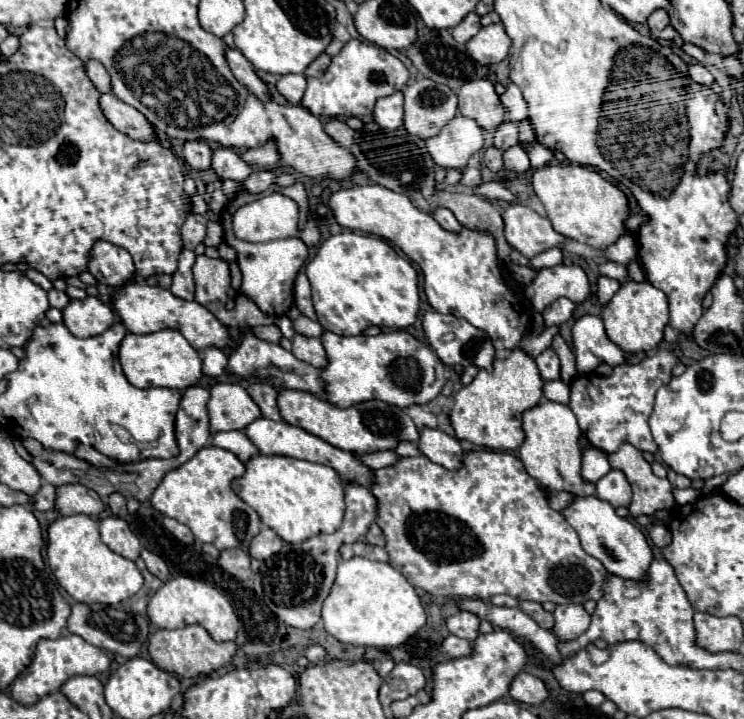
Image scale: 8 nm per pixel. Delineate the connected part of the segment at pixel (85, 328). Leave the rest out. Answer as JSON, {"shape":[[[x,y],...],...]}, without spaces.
{"shape":[[[86,297],[84,301],[70,301],[68,307],[62,309],[64,325],[76,337],[92,337],[100,335],[114,325],[114,311],[96,297]]]}

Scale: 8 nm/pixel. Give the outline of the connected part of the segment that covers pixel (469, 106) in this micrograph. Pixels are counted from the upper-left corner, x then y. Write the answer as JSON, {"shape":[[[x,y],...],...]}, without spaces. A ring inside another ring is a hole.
{"shape":[[[488,79],[468,81],[458,91],[458,111],[470,119],[474,119],[482,129],[496,129],[504,121],[504,107],[494,91],[494,85]]]}

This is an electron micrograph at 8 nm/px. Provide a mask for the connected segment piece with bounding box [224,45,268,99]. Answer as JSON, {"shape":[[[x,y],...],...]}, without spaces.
{"shape":[[[224,45],[224,55],[226,55],[226,61],[228,61],[234,77],[236,77],[250,93],[254,93],[254,95],[260,97],[260,99],[266,99],[266,97],[268,97],[268,87],[266,87],[266,83],[254,73],[252,63],[250,63],[238,49],[232,49],[232,47],[228,47],[228,45]]]}

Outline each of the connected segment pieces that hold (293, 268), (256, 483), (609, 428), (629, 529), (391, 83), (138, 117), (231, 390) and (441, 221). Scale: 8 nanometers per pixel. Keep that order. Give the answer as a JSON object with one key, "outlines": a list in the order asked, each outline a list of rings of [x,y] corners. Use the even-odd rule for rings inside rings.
{"outlines":[[[[296,181],[290,187],[272,185],[264,193],[256,193],[256,195],[240,189],[236,193],[236,197],[228,203],[228,207],[222,211],[222,221],[220,223],[224,227],[224,241],[230,247],[234,247],[236,255],[238,255],[236,261],[238,261],[238,267],[242,271],[242,285],[240,285],[238,293],[244,295],[244,297],[248,297],[248,299],[252,299],[262,313],[266,313],[270,317],[282,317],[294,305],[294,293],[292,293],[294,291],[294,279],[296,279],[300,267],[308,259],[308,247],[300,239],[296,239],[296,237],[274,239],[274,241],[266,241],[266,243],[246,243],[246,241],[236,239],[234,233],[232,233],[232,211],[234,211],[234,207],[242,207],[242,205],[254,201],[254,199],[260,199],[260,197],[271,193],[282,193],[282,195],[286,195],[286,197],[290,197],[290,199],[294,199],[298,203],[298,207],[300,207],[300,223],[298,223],[298,227],[304,229],[310,205],[308,205],[308,199],[306,199],[306,189],[304,189],[304,185],[300,181]]],[[[254,455],[246,463],[246,473],[232,483],[234,491],[242,501],[246,501],[252,509],[258,511],[264,525],[274,529],[286,543],[302,543],[318,533],[332,533],[344,521],[344,481],[340,479],[338,471],[328,465],[300,461],[294,457],[282,455]]],[[[658,349],[636,365],[618,365],[612,375],[582,375],[570,383],[570,409],[578,417],[578,425],[586,439],[604,453],[616,453],[622,443],[632,443],[640,451],[656,453],[658,447],[648,427],[648,415],[654,407],[656,391],[672,379],[678,357],[666,349]]],[[[596,495],[574,497],[572,503],[562,509],[562,515],[576,529],[584,551],[588,555],[596,557],[598,561],[602,561],[602,565],[612,575],[618,575],[624,579],[636,579],[636,581],[646,579],[646,571],[652,561],[652,549],[650,549],[644,533],[628,519],[618,517],[614,507],[608,501],[604,501]]],[[[352,39],[332,57],[332,63],[322,77],[306,79],[308,87],[302,105],[316,117],[368,117],[372,115],[376,99],[400,91],[406,85],[406,79],[408,69],[398,57],[372,43]]],[[[104,93],[100,95],[100,107],[106,115],[106,119],[122,133],[130,135],[132,139],[140,139],[140,141],[150,141],[156,139],[152,125],[148,123],[148,119],[134,109],[132,105],[120,101],[114,93]]],[[[216,383],[210,389],[208,401],[210,433],[244,429],[260,417],[258,405],[250,399],[246,389],[236,383]]],[[[436,209],[434,211],[434,219],[438,221],[438,225],[440,227],[444,227],[446,231],[452,231],[452,233],[460,233],[462,231],[462,225],[458,223],[458,219],[452,215],[452,211],[448,211],[448,209]]]]}

